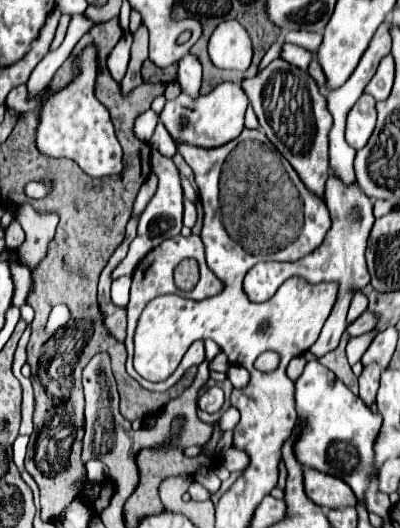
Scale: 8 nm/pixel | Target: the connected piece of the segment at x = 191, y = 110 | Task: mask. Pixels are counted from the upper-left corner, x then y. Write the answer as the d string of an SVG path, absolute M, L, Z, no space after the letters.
M228 81L228 83L220 83L212 93L196 99L194 103L188 103L188 97L184 93L180 93L172 101L166 101L160 113L160 121L176 141L184 141L198 147L220 147L242 133L248 105L250 99L246 97L242 85Z

